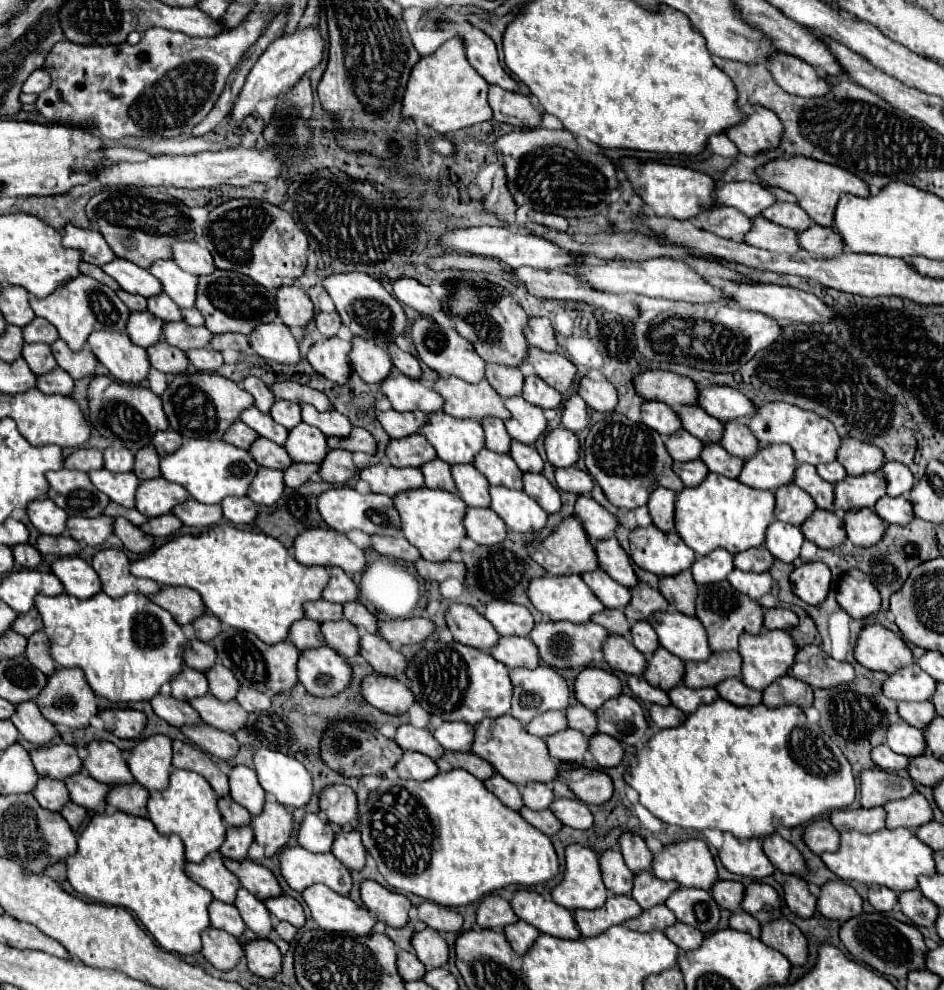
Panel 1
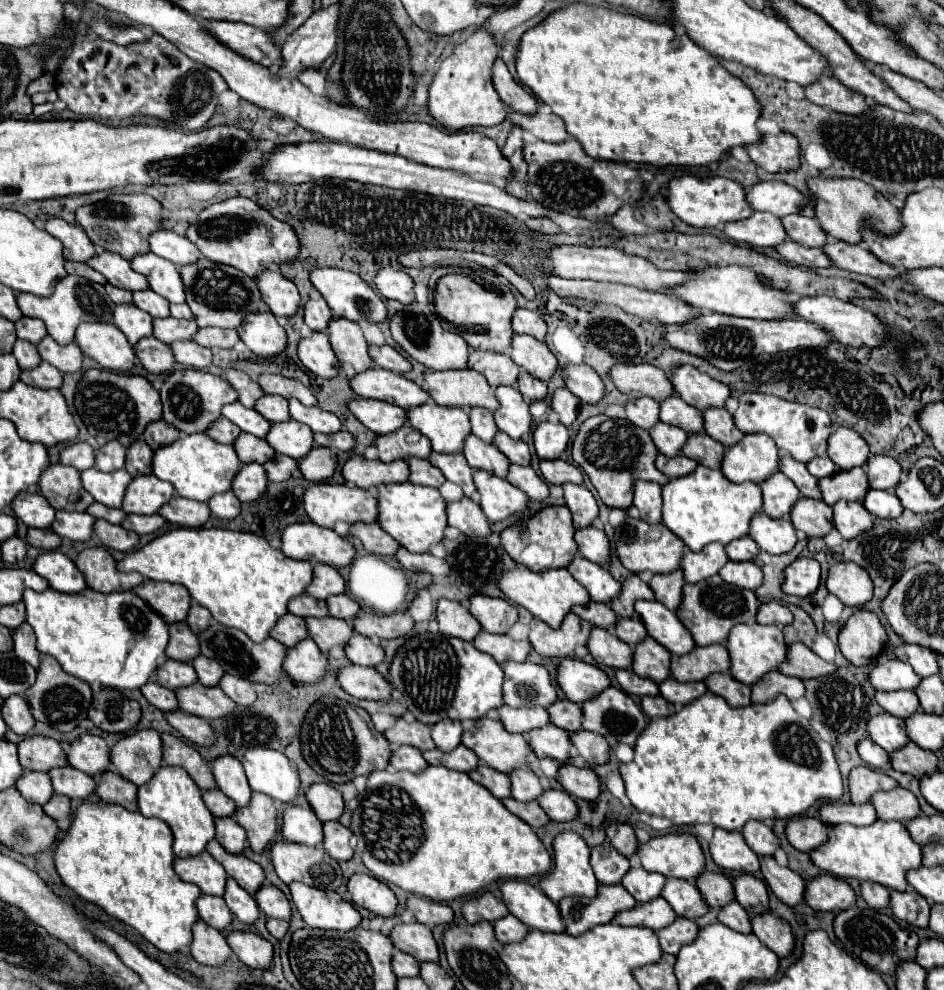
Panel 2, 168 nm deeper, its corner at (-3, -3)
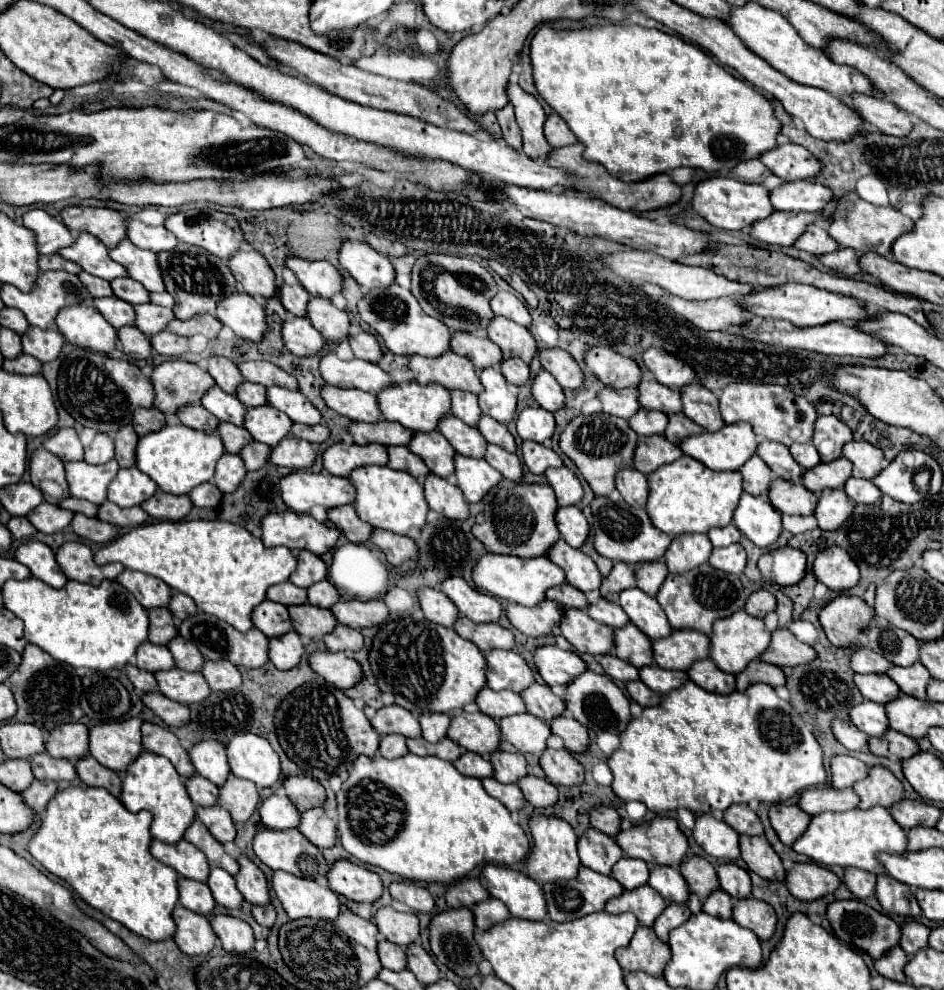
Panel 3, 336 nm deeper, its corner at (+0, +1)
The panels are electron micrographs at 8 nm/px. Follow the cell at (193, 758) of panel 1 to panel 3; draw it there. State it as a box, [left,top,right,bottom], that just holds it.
[141,723,197,779]

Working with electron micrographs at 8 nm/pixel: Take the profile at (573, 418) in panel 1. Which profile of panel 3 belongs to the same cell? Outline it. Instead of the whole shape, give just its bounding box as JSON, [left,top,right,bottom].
[531,371,565,413]

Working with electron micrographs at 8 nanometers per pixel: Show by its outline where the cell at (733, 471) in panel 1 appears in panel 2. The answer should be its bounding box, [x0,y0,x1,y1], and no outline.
[682,433,724,469]

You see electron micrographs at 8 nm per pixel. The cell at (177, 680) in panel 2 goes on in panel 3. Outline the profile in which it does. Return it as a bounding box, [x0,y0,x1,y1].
[137,641,177,673]

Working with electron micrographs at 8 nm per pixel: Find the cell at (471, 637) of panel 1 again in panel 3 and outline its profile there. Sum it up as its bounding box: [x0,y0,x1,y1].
[417,587,459,627]

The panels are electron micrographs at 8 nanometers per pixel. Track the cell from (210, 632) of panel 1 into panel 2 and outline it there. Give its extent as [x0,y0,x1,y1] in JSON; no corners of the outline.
[186,603,212,633]

